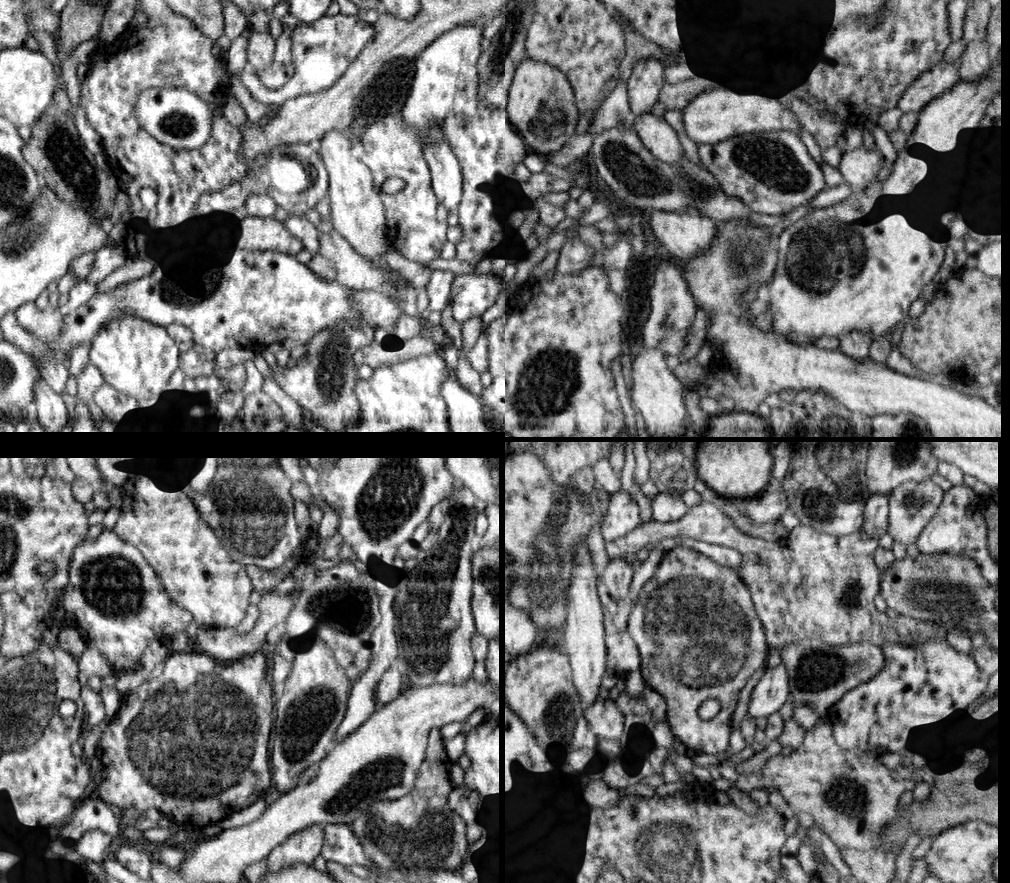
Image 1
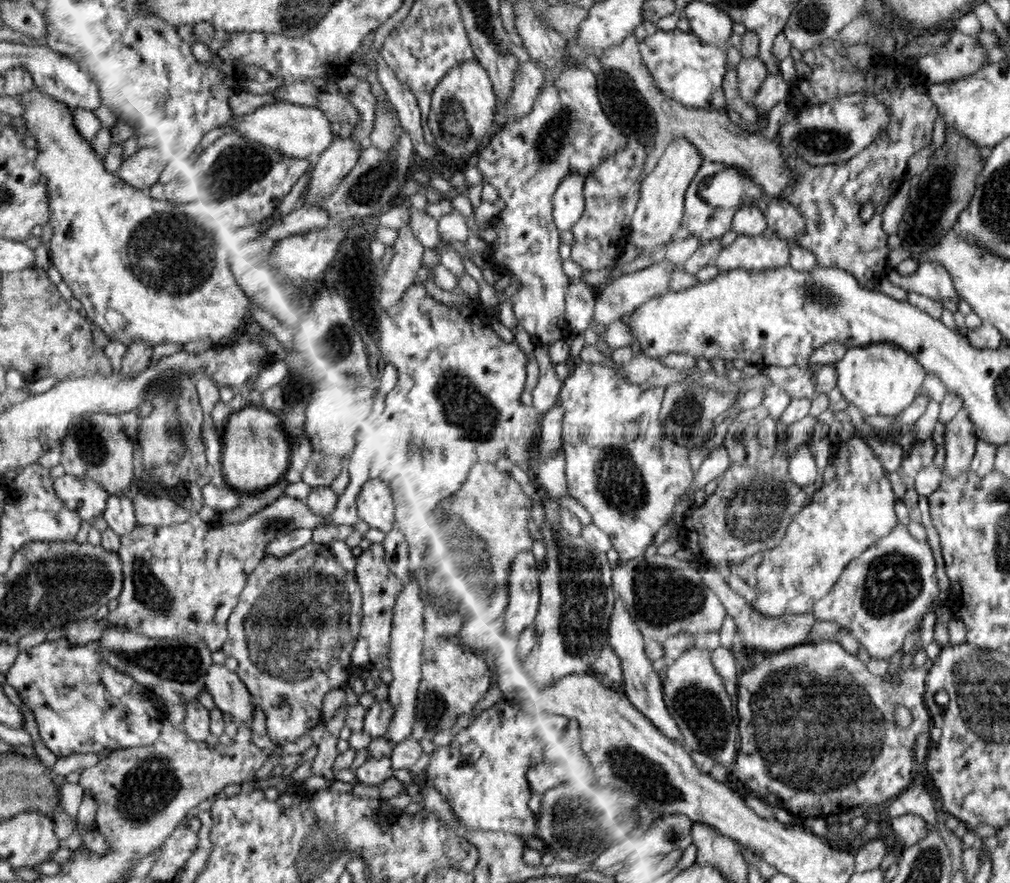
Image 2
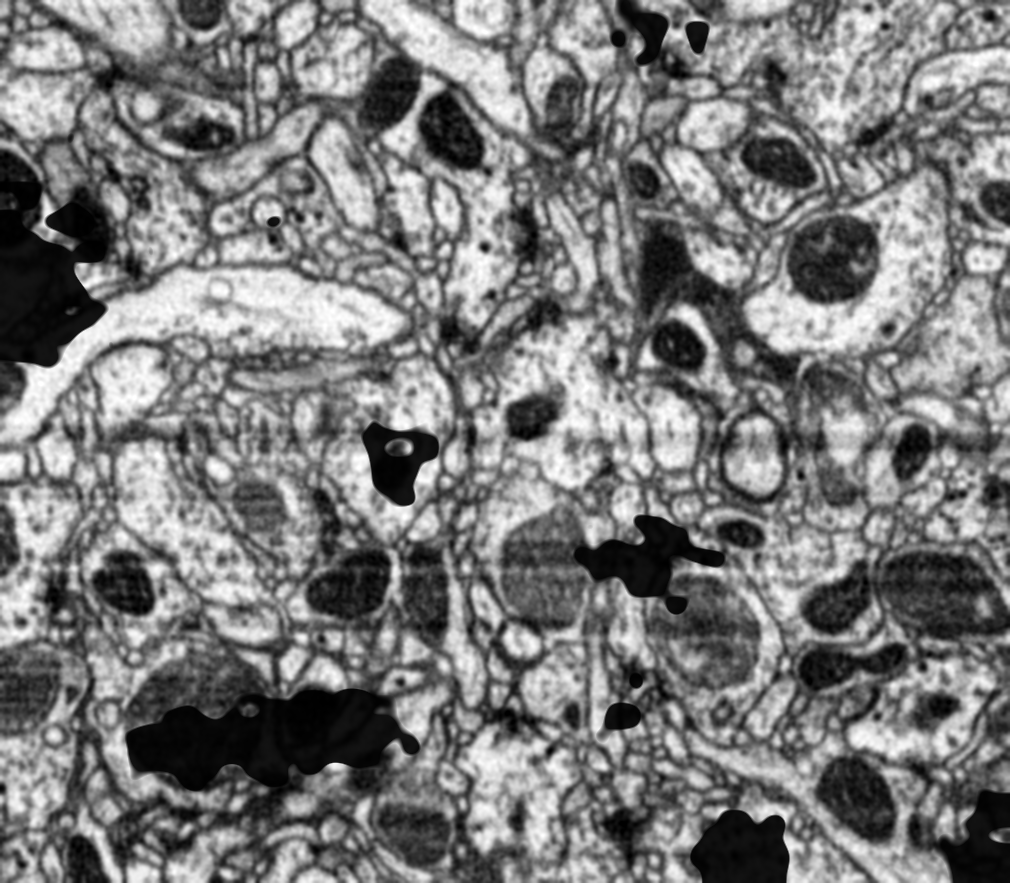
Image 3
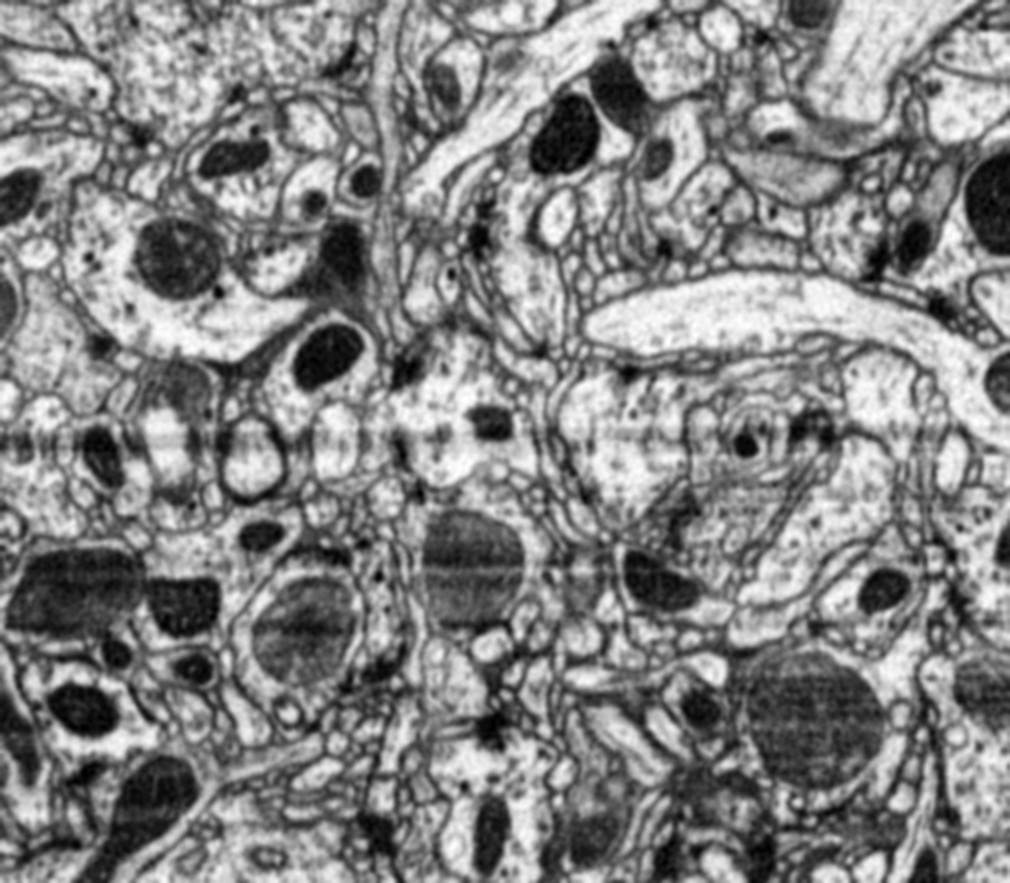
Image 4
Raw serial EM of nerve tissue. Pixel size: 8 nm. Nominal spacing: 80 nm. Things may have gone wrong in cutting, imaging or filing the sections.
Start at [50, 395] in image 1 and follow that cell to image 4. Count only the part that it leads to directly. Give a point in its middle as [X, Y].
[951, 463]

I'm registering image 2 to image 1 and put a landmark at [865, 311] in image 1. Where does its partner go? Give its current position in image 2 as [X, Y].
[131, 310]

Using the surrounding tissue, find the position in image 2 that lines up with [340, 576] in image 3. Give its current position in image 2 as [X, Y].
[673, 582]

